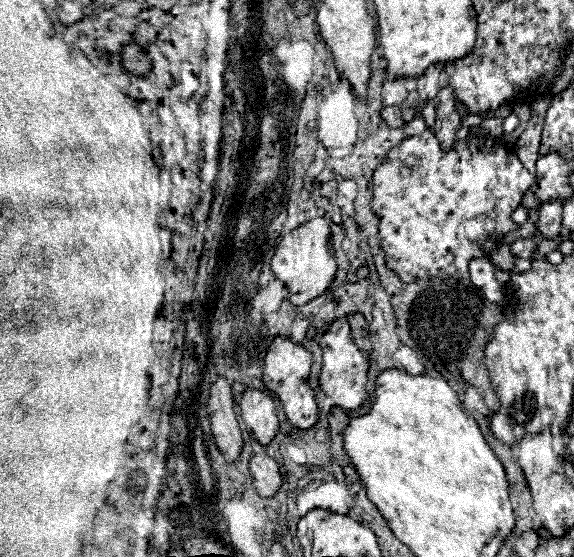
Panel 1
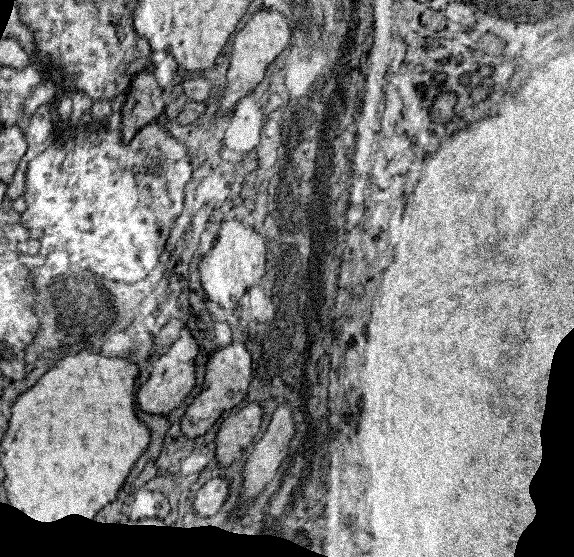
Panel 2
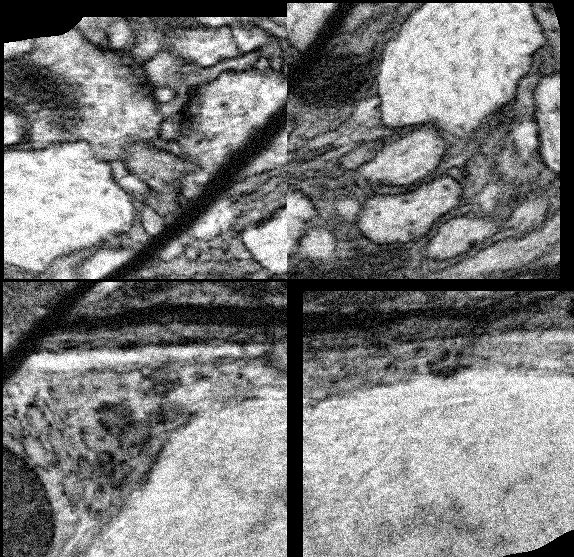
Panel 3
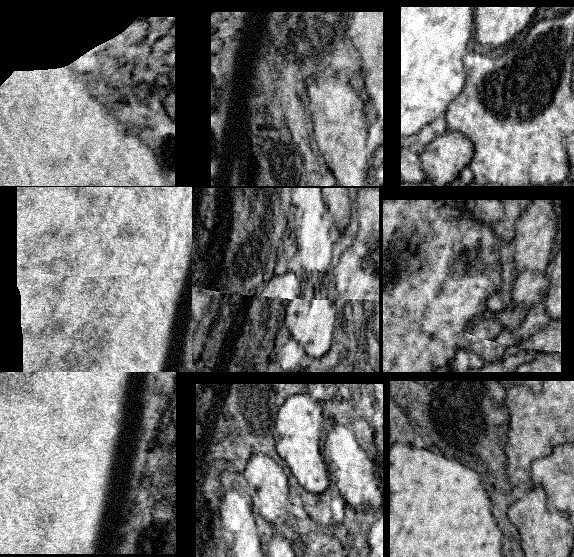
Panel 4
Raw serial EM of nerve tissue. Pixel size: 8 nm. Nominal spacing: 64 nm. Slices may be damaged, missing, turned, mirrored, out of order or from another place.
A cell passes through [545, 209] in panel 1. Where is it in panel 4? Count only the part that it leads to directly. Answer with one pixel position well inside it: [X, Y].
[529, 288]

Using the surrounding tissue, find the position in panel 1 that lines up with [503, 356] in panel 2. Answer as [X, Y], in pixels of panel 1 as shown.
[39, 275]

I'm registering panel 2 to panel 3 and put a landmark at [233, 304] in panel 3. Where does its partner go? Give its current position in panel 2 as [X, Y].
[308, 200]

